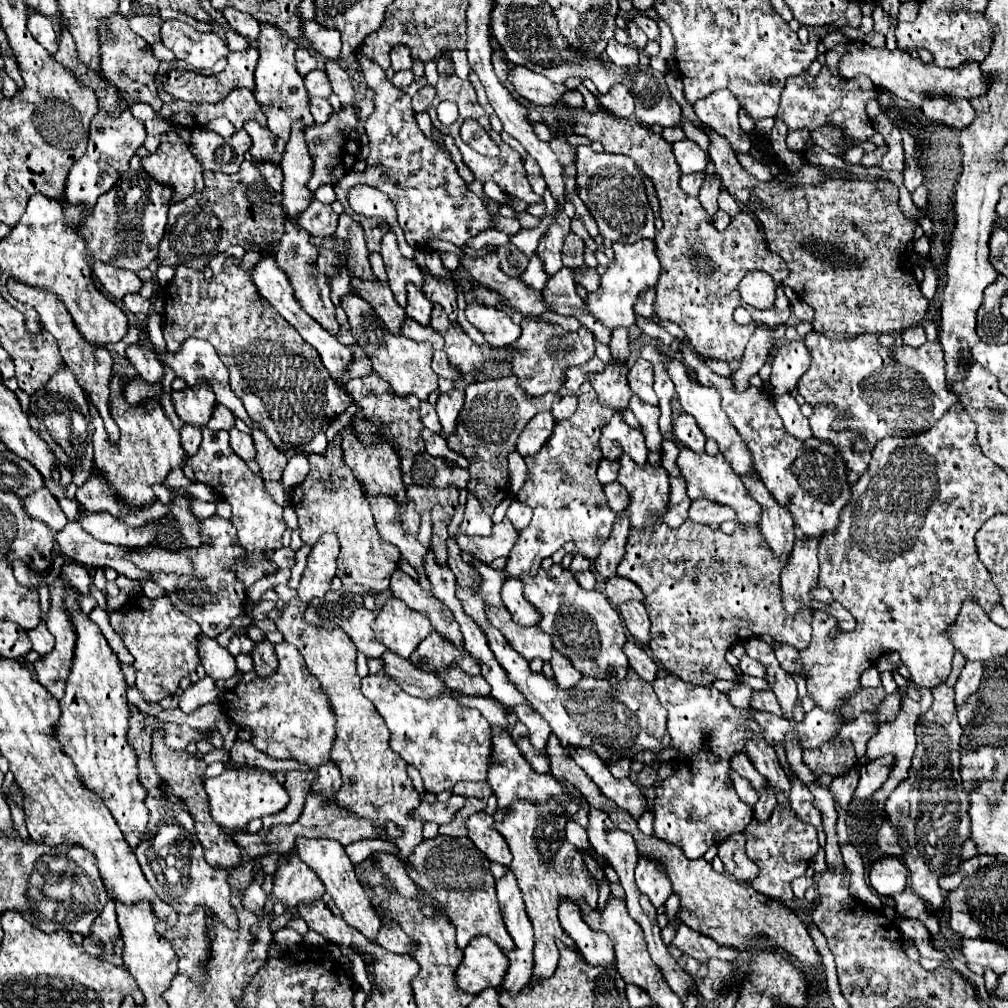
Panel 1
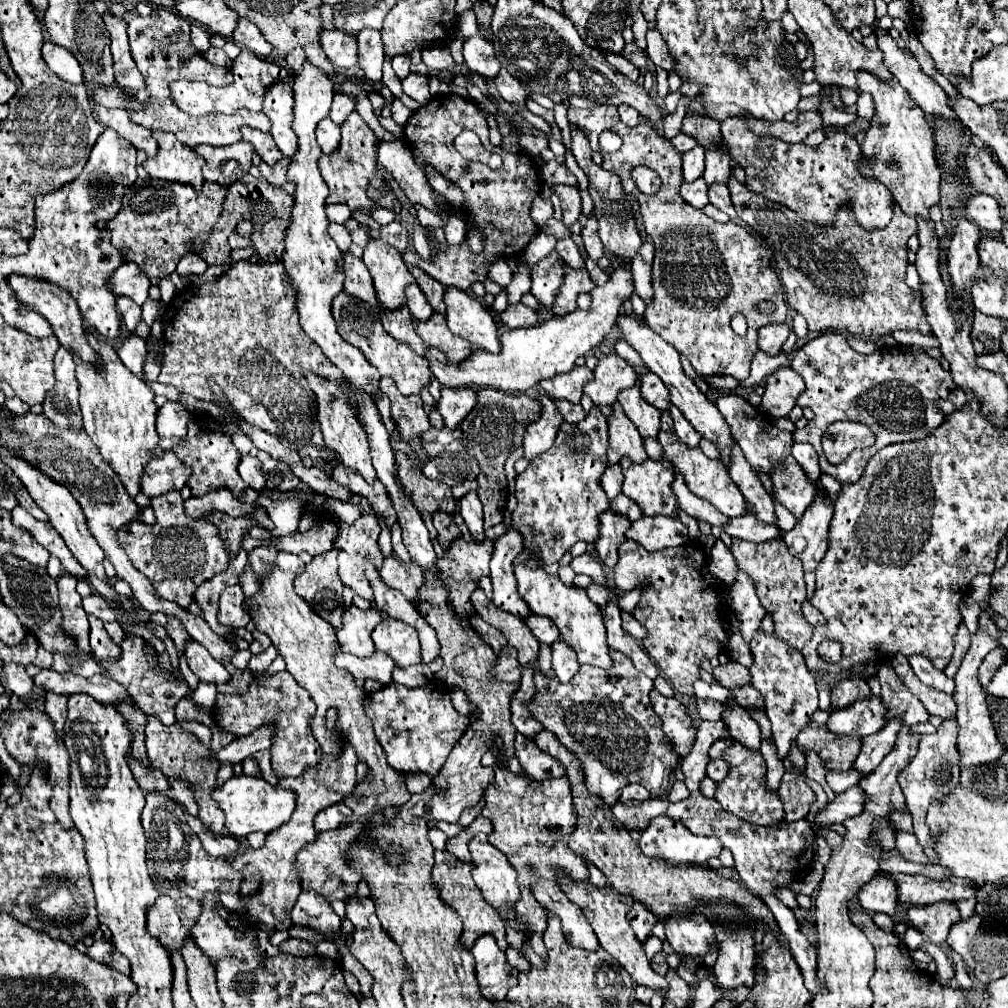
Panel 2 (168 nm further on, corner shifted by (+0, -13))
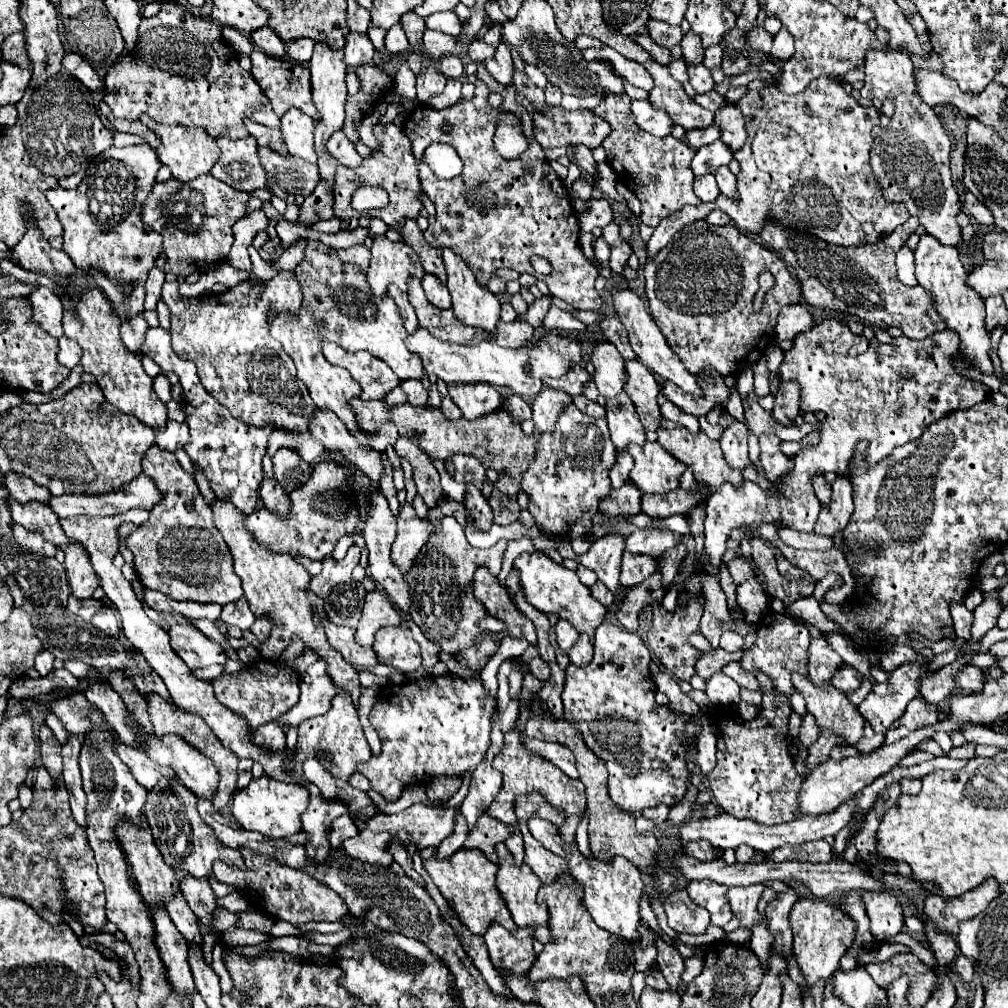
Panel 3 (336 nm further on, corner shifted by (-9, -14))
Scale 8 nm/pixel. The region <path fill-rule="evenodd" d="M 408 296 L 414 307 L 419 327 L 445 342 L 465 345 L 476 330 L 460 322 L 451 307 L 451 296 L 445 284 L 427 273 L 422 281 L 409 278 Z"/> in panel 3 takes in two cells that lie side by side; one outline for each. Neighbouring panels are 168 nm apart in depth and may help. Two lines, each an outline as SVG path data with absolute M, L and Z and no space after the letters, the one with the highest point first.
M427 273L422 278L421 286L424 289L429 304L440 309L451 308L451 296L445 284L437 280L435 276Z
M409 278L408 296L414 307L419 327L430 332L432 336L445 342L465 345L474 338L476 330L460 322L451 308L440 309L429 304L420 279Z

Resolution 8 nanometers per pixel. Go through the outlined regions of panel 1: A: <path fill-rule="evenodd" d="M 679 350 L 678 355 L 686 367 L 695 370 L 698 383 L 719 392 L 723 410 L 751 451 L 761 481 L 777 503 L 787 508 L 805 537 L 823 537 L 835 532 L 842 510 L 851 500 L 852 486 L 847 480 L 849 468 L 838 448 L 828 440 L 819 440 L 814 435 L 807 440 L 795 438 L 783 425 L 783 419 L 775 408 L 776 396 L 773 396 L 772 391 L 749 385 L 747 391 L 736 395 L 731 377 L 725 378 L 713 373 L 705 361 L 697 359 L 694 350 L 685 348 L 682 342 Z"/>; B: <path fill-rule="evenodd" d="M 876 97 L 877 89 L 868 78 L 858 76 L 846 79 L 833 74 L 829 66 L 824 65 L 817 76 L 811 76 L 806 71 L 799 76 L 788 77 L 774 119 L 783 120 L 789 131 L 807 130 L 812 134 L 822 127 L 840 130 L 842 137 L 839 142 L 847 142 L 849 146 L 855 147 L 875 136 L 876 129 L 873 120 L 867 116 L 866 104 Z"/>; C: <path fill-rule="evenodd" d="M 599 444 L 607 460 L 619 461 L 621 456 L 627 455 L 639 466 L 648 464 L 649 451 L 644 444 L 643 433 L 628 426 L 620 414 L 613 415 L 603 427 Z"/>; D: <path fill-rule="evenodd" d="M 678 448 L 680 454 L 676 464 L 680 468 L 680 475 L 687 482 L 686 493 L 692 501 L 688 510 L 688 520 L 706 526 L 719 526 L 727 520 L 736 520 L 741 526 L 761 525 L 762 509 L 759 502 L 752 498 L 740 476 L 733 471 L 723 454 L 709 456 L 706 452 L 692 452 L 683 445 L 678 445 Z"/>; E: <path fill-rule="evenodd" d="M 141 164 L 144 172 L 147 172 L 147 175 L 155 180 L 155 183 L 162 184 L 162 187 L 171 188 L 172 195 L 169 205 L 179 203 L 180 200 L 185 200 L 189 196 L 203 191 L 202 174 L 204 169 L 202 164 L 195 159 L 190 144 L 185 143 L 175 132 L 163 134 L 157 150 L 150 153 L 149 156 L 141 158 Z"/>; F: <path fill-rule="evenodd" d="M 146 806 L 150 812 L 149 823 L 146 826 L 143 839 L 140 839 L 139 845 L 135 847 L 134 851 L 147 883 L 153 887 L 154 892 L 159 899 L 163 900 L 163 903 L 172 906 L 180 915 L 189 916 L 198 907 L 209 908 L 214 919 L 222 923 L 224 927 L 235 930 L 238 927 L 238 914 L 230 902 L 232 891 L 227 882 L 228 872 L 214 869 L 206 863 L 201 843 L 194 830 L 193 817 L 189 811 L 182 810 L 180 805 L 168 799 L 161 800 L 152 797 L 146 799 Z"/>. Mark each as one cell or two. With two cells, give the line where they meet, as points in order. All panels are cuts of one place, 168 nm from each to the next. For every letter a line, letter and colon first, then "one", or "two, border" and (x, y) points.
A: one
B: one
C: one
D: two, border (692, 501), (704, 498), (728, 506), (736, 519)
E: one
F: one

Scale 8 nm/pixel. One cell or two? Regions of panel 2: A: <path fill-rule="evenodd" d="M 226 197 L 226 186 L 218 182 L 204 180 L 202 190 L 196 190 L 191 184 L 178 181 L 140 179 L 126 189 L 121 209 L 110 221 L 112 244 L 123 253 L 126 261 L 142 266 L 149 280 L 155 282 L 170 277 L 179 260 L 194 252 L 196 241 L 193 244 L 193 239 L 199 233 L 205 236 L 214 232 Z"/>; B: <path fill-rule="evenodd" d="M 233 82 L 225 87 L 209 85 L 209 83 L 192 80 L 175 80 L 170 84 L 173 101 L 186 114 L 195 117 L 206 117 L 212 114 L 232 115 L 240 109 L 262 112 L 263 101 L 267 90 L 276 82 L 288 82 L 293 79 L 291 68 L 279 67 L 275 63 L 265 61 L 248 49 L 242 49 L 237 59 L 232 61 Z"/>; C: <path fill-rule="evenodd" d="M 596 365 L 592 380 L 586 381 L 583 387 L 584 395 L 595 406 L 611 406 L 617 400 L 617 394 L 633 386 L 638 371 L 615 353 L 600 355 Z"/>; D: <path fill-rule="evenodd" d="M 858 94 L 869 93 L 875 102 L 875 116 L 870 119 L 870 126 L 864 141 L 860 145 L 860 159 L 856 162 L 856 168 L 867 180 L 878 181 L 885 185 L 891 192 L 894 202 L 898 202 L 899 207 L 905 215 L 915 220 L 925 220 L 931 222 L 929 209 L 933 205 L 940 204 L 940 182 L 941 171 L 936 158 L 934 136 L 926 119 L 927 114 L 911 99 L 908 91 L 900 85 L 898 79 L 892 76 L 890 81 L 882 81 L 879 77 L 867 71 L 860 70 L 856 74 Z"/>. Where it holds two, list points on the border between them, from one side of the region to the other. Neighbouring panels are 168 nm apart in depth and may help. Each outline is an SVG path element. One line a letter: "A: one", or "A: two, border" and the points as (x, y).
A: one
B: one
C: one
D: one

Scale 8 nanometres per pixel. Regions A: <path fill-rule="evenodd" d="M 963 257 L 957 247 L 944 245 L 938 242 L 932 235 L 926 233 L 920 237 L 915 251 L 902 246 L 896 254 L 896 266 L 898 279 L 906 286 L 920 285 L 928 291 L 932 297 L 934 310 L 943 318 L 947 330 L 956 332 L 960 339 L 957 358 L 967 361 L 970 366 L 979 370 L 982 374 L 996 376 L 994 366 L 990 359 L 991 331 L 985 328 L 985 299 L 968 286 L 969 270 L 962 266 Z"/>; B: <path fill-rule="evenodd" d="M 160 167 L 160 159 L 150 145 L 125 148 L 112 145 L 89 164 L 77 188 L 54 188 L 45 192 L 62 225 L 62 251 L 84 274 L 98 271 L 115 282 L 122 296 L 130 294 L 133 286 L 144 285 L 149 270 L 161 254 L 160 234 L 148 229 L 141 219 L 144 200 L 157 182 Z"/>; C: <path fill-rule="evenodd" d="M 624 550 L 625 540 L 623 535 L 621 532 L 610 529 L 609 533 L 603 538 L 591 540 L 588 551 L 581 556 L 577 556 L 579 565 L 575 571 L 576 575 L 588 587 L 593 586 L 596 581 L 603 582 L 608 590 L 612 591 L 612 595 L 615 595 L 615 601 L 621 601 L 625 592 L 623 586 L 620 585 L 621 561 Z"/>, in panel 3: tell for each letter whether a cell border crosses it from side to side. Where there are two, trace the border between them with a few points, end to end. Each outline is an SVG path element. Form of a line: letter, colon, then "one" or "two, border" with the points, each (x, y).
A: two, border (914, 251), (914, 274), (918, 284)
B: one
C: two, border (579, 565), (581, 564), (591, 569), (596, 574), (598, 580)

